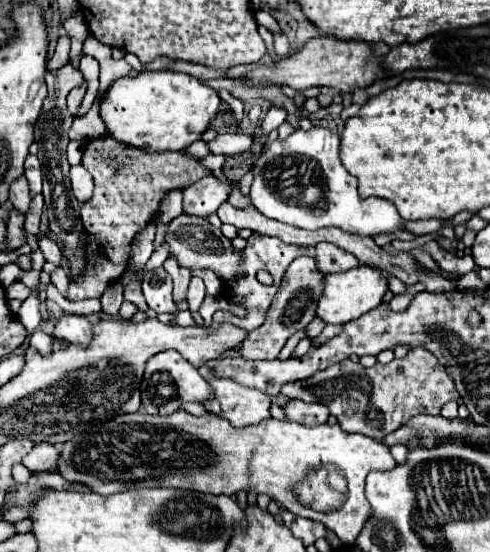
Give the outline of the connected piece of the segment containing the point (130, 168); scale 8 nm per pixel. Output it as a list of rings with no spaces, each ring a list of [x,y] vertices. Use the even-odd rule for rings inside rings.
[[[111,135],[91,139],[87,143],[83,151],[83,165],[95,181],[93,197],[81,205],[81,221],[87,231],[87,269],[81,277],[71,279],[65,293],[65,299],[69,301],[101,297],[105,287],[125,273],[131,241],[159,211],[165,193],[185,189],[189,183],[195,183],[195,179],[209,175],[197,159],[181,151],[147,153],[137,147],[125,147],[111,139]]]

